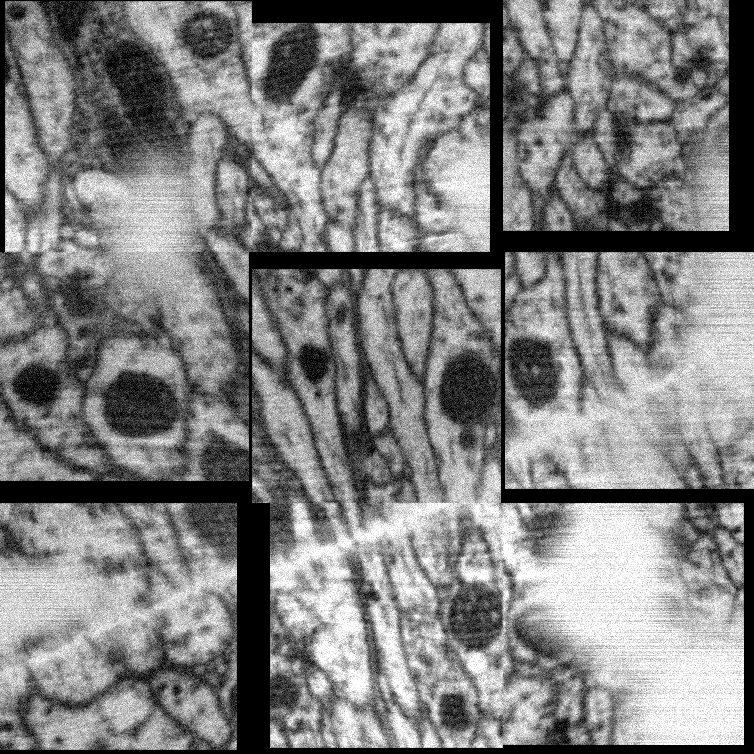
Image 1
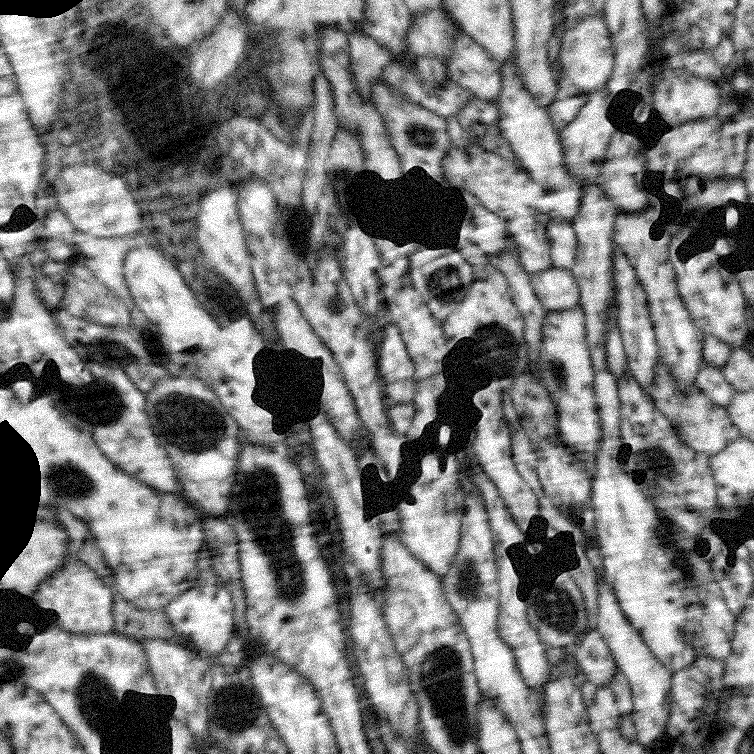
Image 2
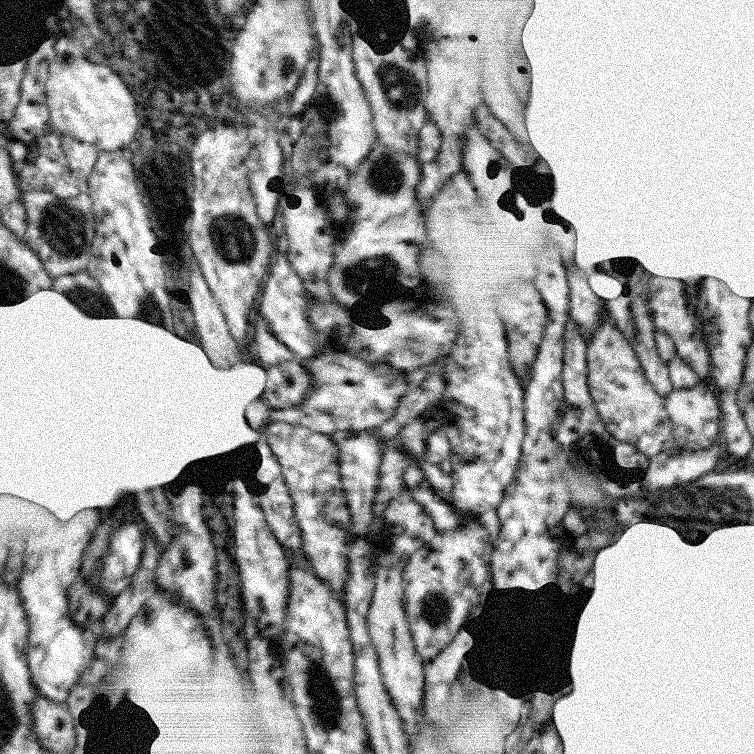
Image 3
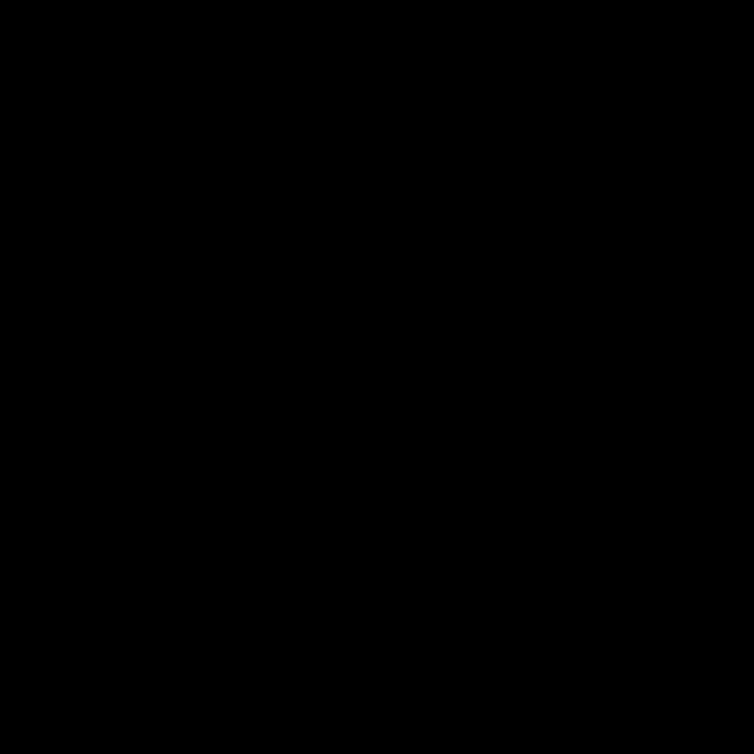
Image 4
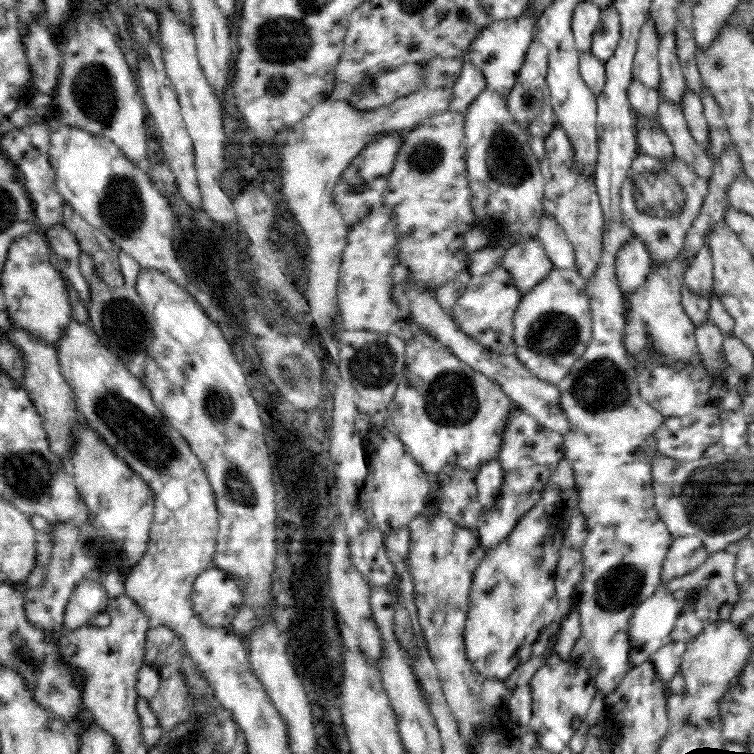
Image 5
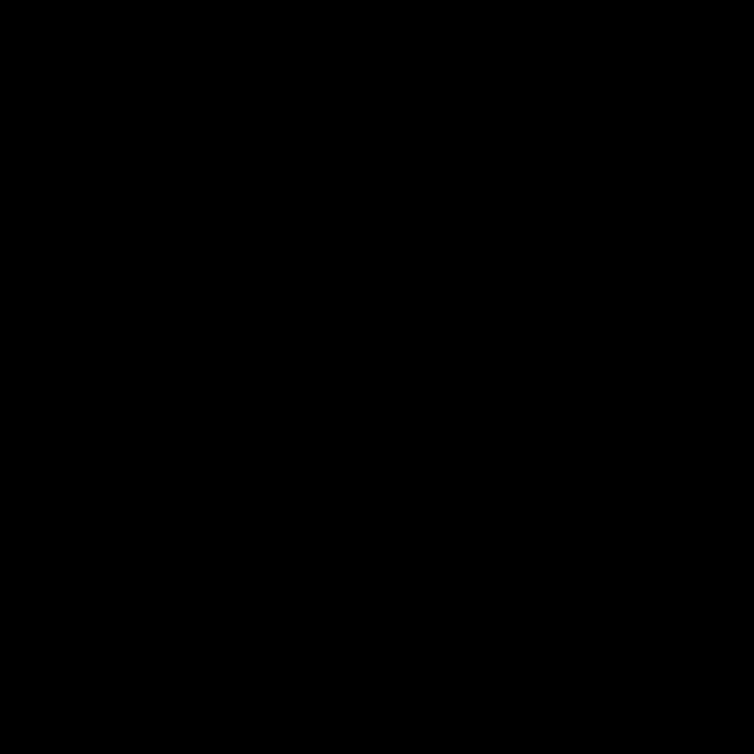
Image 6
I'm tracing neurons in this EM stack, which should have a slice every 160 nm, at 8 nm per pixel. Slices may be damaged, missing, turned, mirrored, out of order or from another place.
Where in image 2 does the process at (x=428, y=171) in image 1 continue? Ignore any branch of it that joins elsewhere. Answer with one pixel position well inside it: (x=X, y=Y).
(x=505, y=191)

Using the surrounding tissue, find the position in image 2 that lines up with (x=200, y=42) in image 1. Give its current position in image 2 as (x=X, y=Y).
(x=191, y=2)

